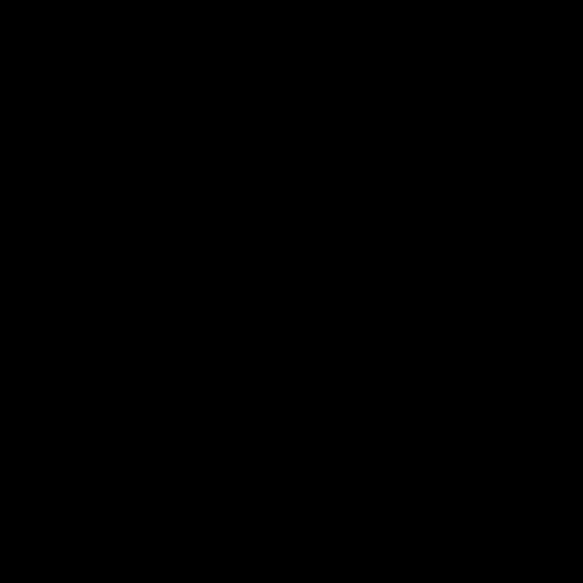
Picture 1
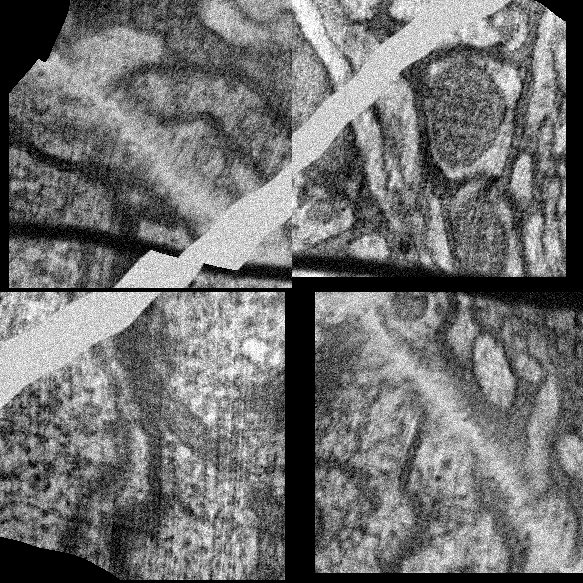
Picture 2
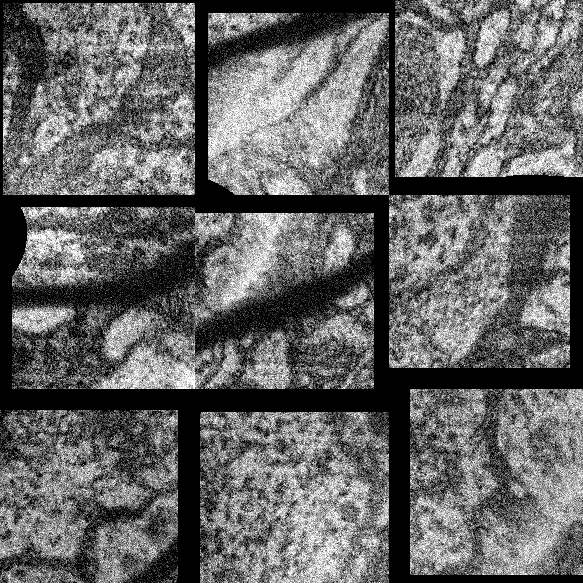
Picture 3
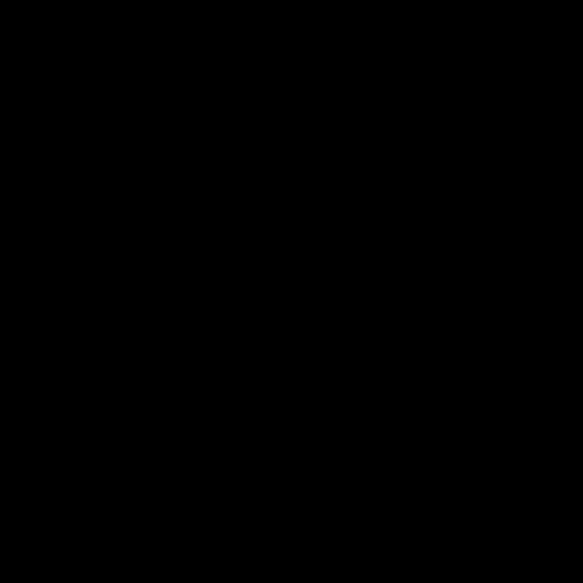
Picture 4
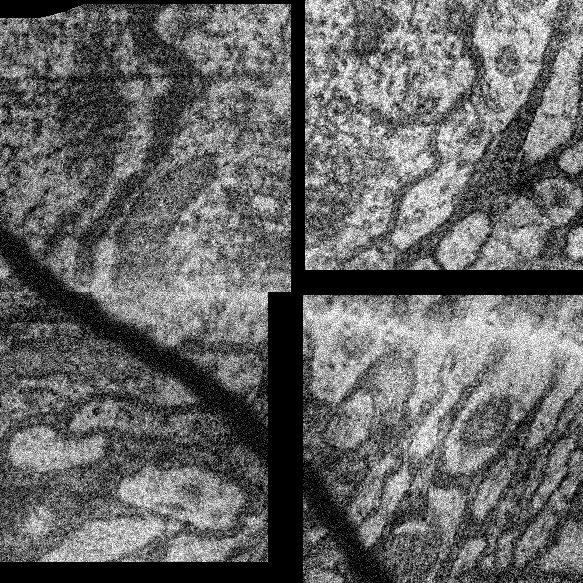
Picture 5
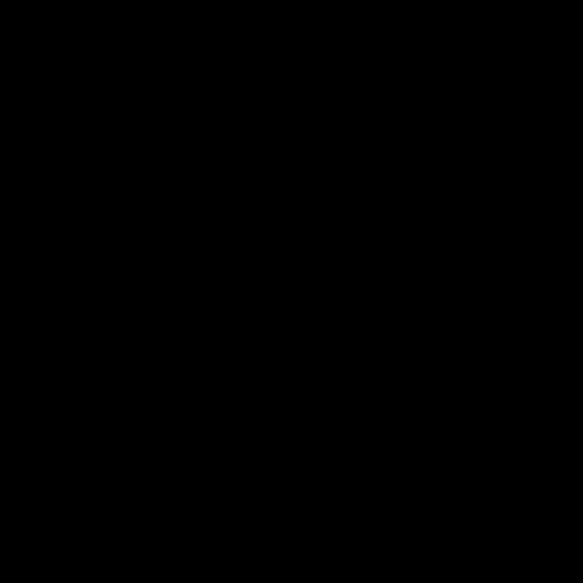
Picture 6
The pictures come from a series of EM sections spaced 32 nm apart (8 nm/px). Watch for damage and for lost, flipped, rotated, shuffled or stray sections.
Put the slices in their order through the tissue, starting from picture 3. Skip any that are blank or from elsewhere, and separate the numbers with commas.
3, 2, 5

